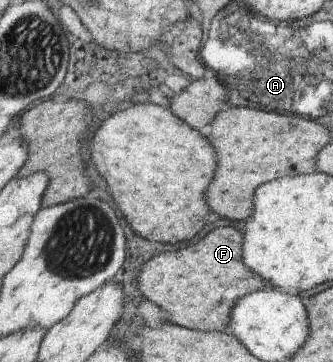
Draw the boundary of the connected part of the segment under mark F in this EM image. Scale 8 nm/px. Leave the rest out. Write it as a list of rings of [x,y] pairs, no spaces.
[[[218,227],[198,243],[153,256],[137,277],[143,295],[170,315],[173,324],[206,332],[230,332],[237,301],[270,285],[246,265],[244,239],[244,232],[235,227]]]

